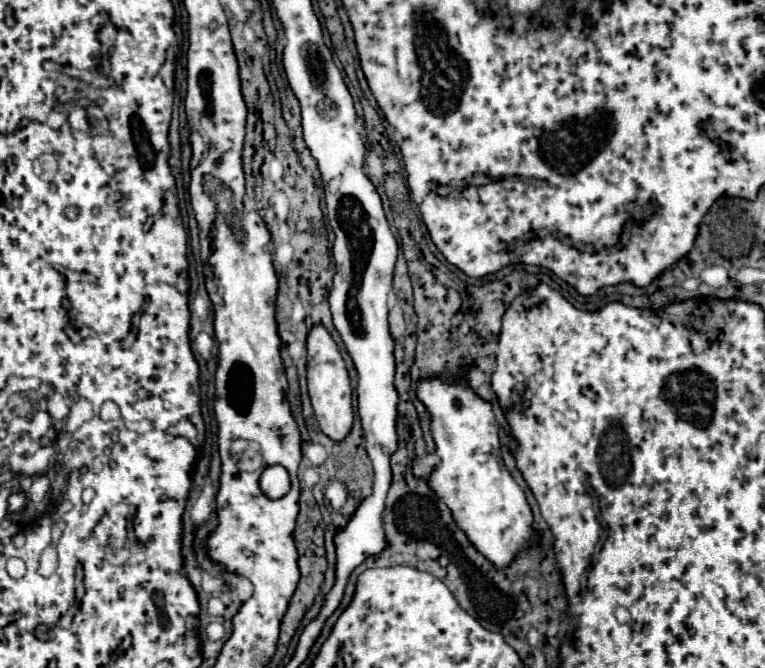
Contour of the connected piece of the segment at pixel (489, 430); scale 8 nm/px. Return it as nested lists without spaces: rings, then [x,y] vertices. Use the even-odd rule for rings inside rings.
[[[456,377],[420,381],[418,397],[432,417],[430,427],[436,441],[436,455],[442,459],[430,477],[430,487],[452,509],[456,523],[468,535],[470,543],[498,569],[508,567],[516,553],[528,541],[534,541],[538,533],[532,529],[532,511],[526,495],[506,471],[500,457],[492,405],[480,399],[464,381],[456,381]]]

